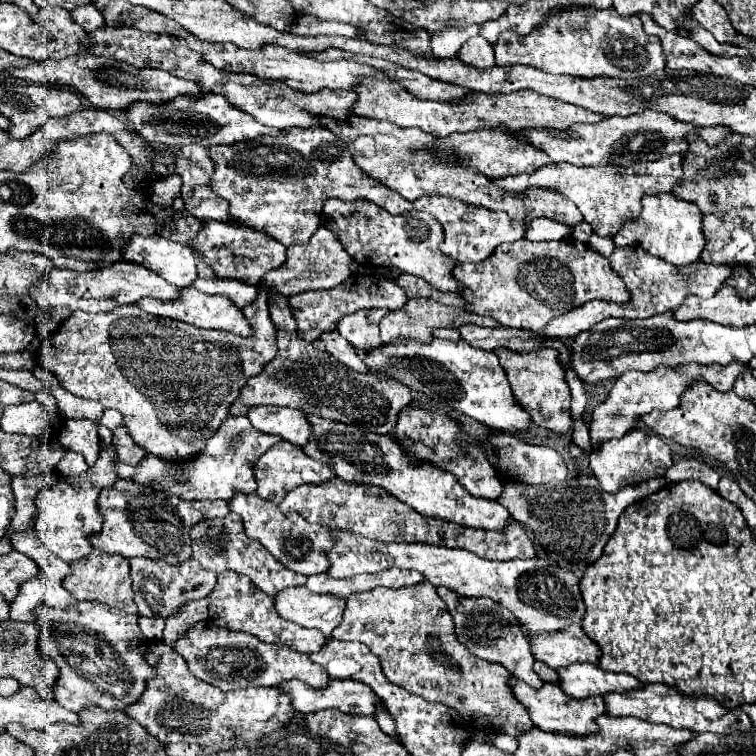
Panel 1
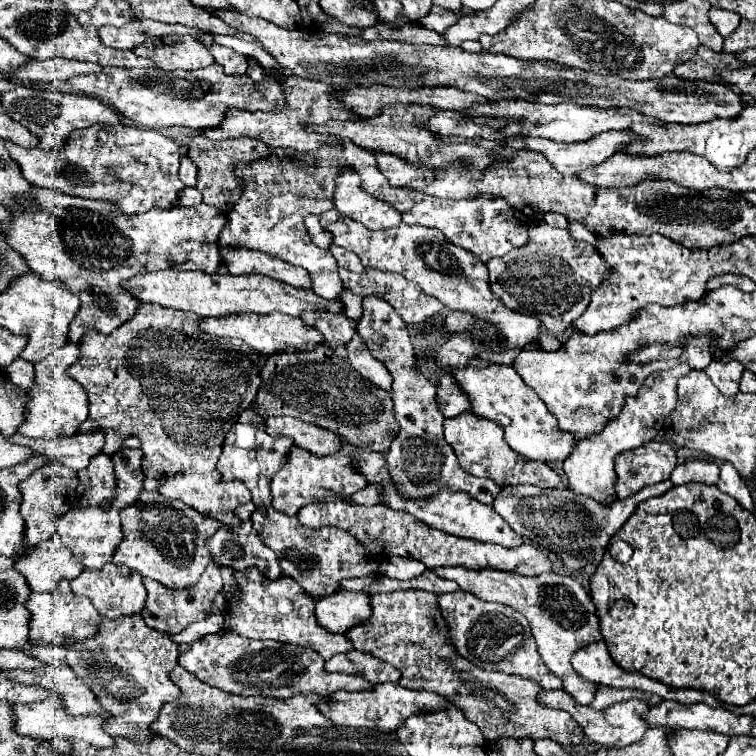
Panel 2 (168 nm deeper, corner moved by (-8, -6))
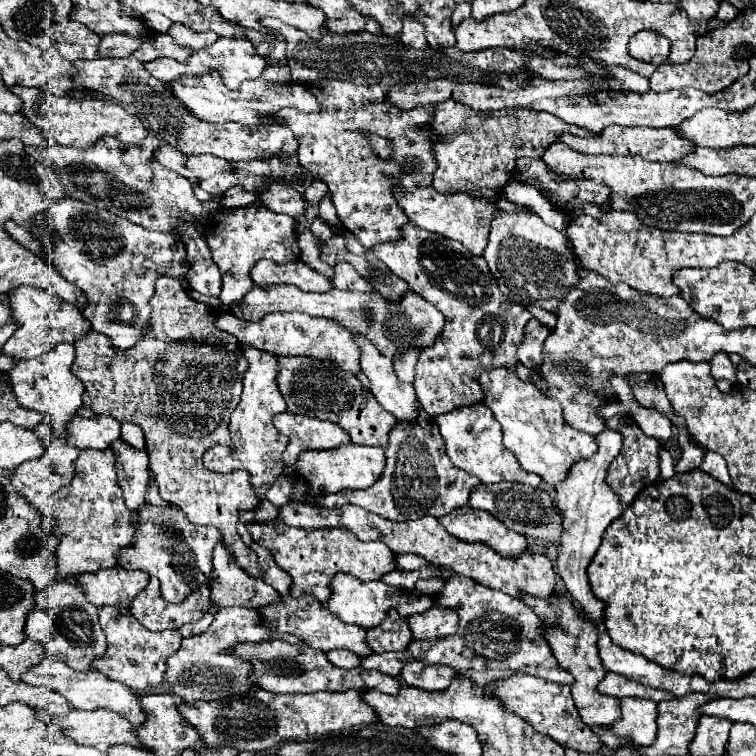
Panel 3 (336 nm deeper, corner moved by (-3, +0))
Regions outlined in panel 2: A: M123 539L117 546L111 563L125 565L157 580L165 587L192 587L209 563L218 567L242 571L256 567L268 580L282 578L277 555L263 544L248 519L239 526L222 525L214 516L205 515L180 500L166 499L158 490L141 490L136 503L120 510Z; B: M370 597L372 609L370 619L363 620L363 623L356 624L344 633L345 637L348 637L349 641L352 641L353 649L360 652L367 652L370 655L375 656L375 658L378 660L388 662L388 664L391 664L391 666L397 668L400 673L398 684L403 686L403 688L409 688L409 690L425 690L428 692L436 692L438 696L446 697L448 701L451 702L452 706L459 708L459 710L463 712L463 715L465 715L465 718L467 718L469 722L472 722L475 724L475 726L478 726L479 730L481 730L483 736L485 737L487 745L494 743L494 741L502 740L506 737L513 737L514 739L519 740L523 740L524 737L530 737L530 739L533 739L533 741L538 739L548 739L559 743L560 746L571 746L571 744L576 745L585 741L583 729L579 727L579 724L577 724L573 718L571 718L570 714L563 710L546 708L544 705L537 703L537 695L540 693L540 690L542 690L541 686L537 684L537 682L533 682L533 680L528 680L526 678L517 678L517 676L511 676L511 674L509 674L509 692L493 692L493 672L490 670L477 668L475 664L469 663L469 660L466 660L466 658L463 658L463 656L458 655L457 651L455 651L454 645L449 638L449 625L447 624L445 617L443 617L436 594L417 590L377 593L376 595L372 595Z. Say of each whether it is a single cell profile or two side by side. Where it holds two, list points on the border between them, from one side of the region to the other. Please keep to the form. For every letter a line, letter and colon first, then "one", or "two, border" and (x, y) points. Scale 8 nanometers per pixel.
A: two, border (222, 525), (207, 540), (207, 548), (212, 562)
B: one

